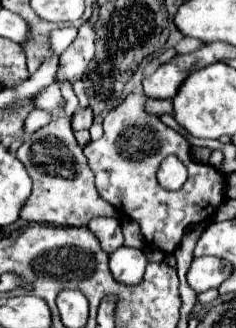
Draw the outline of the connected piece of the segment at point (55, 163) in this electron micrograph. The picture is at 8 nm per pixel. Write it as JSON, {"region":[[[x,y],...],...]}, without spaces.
{"region":[[[58,117],[48,125],[44,125],[42,129],[38,129],[28,141],[20,145],[16,157],[24,163],[28,175],[34,181],[32,195],[20,209],[20,217],[24,221],[50,223],[58,227],[68,227],[68,225],[80,227],[86,225],[86,221],[96,215],[108,215],[108,217],[114,215],[120,219],[120,213],[98,195],[94,187],[94,173],[90,173],[82,147],[74,139],[68,117]]]}

